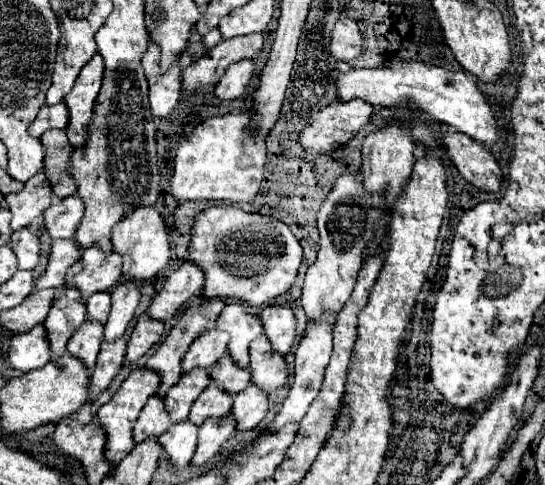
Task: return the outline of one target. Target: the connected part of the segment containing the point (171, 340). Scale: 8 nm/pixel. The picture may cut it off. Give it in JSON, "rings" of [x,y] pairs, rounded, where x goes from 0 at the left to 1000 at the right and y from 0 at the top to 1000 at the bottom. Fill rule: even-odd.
{"rings":[[[385,619],[385,623],[352,623],[352,627],[345,627],[341,631],[341,639],[338,639],[338,647],[334,647],[334,656],[312,676],[312,685],[308,685],[308,693],[301,697],[301,705],[290,713],[290,722],[283,726],[283,734],[275,734],[272,738],[272,746],[268,746],[268,759],[275,759],[275,763],[286,763],[290,767],[290,775],[294,775],[294,796],[290,796],[290,816],[294,821],[301,821],[301,812],[330,784],[330,775],[334,775],[334,759],[330,759],[330,742],[334,742],[334,734],[338,734],[338,726],[345,722],[345,713],[352,709],[352,701],[360,697],[360,693],[367,693],[371,685],[378,685],[378,680],[389,680],[393,676],[393,660],[400,656],[400,647],[407,643],[407,635],[411,635],[411,623],[404,623],[404,619]]]}

